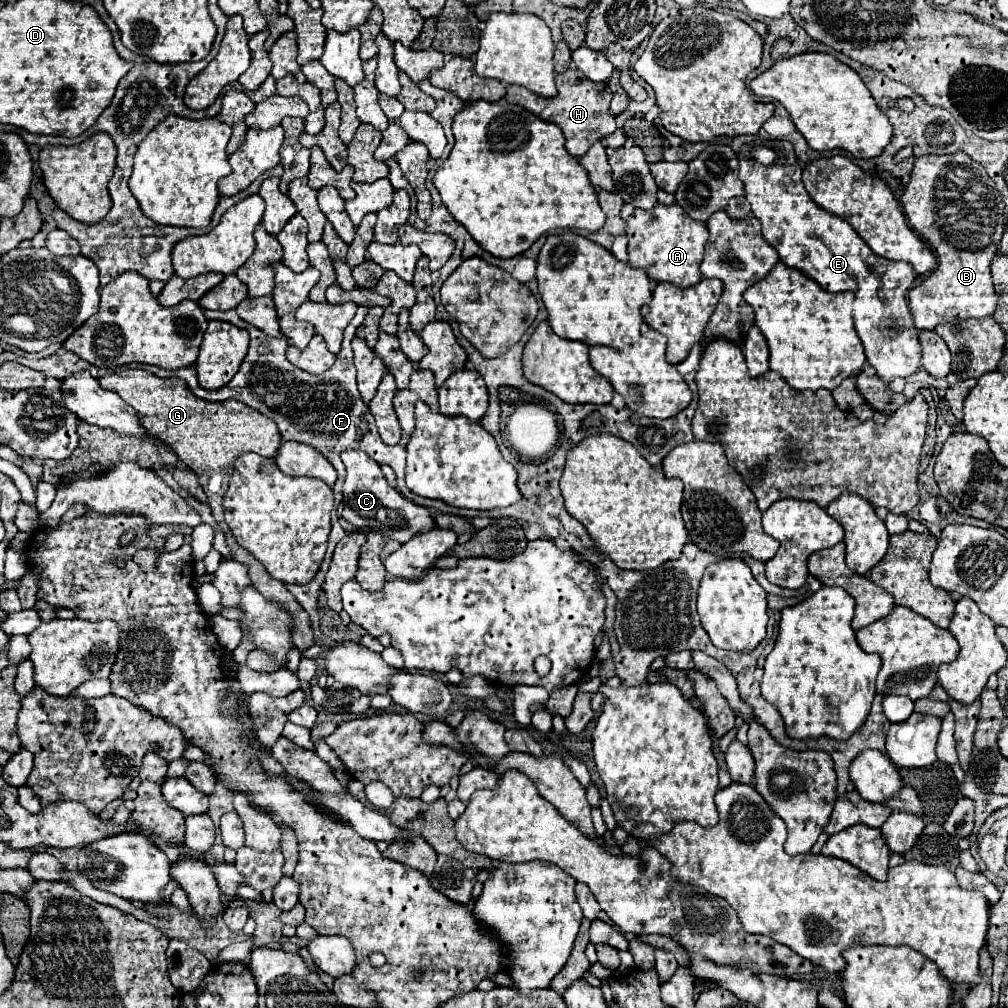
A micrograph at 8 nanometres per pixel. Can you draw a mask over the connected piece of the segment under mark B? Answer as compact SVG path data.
M962 150L954 154L926 154L914 162L914 170L910 174L910 184L906 186L900 198L902 210L912 230L916 230L936 252L938 266L932 270L922 282L918 282L908 292L908 306L918 330L934 330L942 322L954 320L968 320L968 318L984 318L992 316L998 304L998 296L992 284L991 264L992 258L998 252L1000 238L1004 232L1004 202L1000 192L996 190L994 180L988 172L974 162Z

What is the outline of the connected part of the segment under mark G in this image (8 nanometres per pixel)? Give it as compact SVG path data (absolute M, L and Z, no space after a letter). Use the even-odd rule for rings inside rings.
M122 370L120 374L106 374L100 378L102 388L116 392L126 404L130 404L138 416L140 422L146 426L146 430L152 432L152 436L166 442L178 458L196 472L200 486L204 494L208 496L208 504L212 508L212 516L218 522L218 526L224 530L226 546L232 552L232 558L242 562L248 568L248 576L252 584L266 594L266 598L274 598L290 610L296 618L296 630L294 630L294 646L302 652L308 650L314 644L314 632L308 618L308 612L298 612L300 604L296 598L286 590L286 586L266 572L262 562L258 562L250 552L246 552L242 546L238 546L236 538L230 534L230 526L224 522L224 494L228 490L228 480L232 476L232 466L240 454L256 452L266 458L274 458L282 438L278 432L278 426L268 416L260 414L258 410L250 408L248 404L242 404L238 400L224 400L224 402L206 402L202 398L196 398L184 380L180 378L158 378L144 370Z

